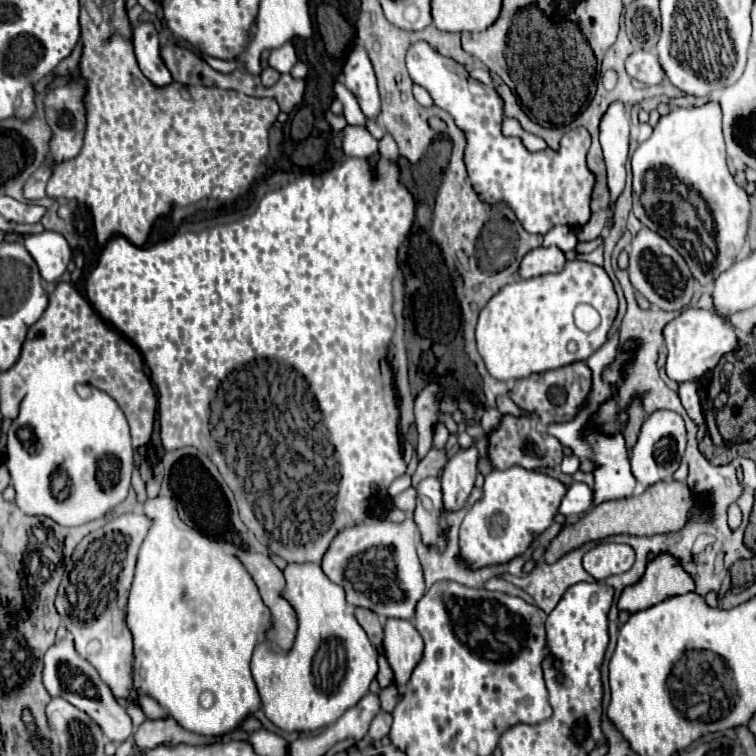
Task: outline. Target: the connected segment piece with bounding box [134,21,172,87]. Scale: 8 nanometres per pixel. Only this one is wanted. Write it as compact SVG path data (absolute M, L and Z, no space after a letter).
M150 21L134 27L134 51L136 51L136 59L138 59L142 73L154 85L162 87L162 85L168 85L172 81L168 67L162 63L158 31Z

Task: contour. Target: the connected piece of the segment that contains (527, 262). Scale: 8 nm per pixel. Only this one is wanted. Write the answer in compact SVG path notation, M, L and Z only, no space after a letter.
M536 247L534 251L524 255L518 267L518 275L522 279L532 279L546 273L558 273L564 265L566 257L558 247Z

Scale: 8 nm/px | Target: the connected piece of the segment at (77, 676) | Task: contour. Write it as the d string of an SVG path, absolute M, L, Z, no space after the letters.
M60 639L46 651L44 669L42 669L42 683L52 697L64 697L74 707L86 711L102 727L104 735L110 741L122 743L132 735L130 717L118 705L114 695L110 695L110 687L106 687L106 683L102 683L102 679L98 679L98 671L94 671L94 667L90 667L90 663L86 663L86 659L82 659L78 655L78 651L74 651L72 639Z

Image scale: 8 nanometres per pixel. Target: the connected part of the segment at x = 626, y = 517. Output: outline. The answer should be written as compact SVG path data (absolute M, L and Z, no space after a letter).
M660 481L648 487L642 495L600 503L592 511L588 511L584 517L580 517L576 523L562 527L562 531L546 547L544 561L556 563L562 555L566 555L566 551L572 551L574 547L580 547L590 541L600 541L612 535L646 537L646 535L680 531L688 519L688 511L692 509L692 505L694 505L694 499L690 495L690 489L678 481Z

